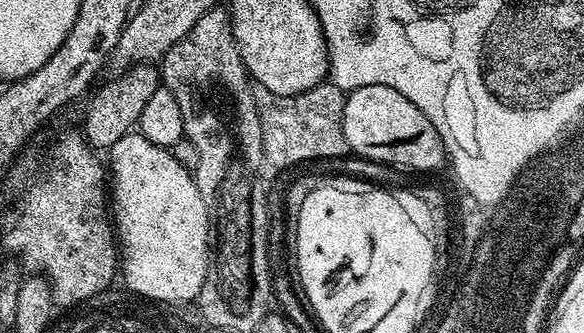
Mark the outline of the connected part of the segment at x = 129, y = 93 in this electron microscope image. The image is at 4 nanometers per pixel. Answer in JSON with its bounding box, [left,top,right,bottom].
[82,65,162,152]

